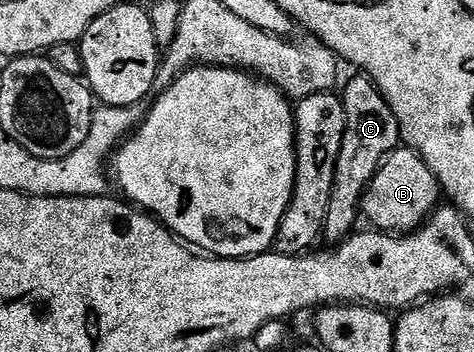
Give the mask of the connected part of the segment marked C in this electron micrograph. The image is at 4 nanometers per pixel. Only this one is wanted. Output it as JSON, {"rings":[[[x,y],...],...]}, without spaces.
{"rings":[[[354,74],[354,79],[340,92],[345,114],[343,149],[339,149],[339,161],[335,161],[335,185],[331,189],[331,205],[327,205],[327,217],[323,232],[326,244],[344,243],[354,234],[357,215],[362,214],[363,200],[375,173],[386,158],[402,146],[399,121],[391,113],[391,105],[379,93],[379,89],[366,75]]]}

